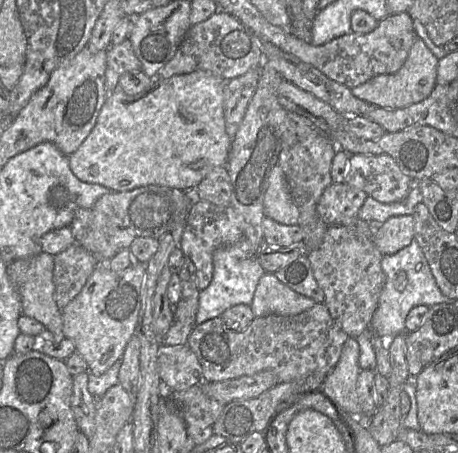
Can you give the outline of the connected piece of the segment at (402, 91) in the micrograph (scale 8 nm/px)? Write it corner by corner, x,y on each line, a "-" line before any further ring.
416,37
403,66
395,73
378,75
351,89
352,94
370,105
398,109
426,99
437,84
439,60
424,41

